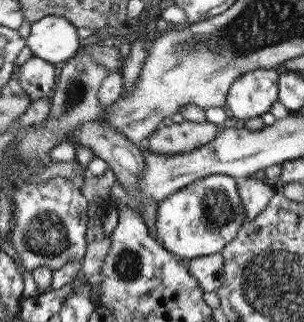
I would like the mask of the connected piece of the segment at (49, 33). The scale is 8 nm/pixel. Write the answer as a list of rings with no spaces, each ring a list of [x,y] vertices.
[[[45,16],[29,24],[29,35],[24,39],[24,45],[31,50],[31,54],[59,66],[79,51],[79,39],[75,34],[75,27],[63,17]]]

